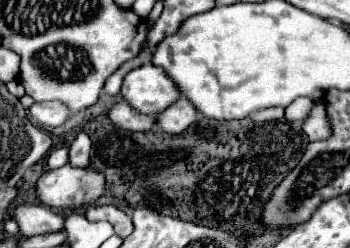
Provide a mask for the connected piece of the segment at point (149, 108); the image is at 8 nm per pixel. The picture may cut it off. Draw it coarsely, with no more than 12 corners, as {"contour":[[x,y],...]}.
{"contour":[[145,62],[125,76],[121,96],[159,114],[181,94],[163,68]]}

